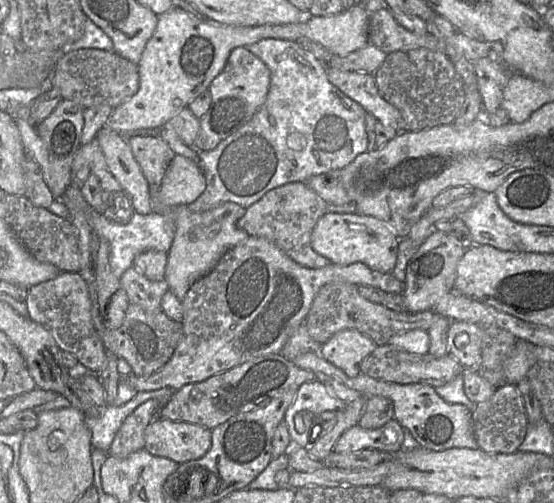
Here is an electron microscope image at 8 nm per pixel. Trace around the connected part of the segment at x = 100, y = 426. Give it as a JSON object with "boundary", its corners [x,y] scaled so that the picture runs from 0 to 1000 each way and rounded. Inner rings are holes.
{"boundary":[[[294,771],[271,779],[245,779],[244,787],[220,807],[190,805],[166,821],[153,823],[153,841],[164,857],[164,889],[195,901],[202,877],[222,837],[258,801],[283,793],[301,799],[314,781]]]}

